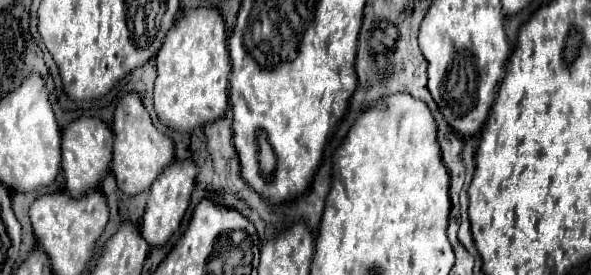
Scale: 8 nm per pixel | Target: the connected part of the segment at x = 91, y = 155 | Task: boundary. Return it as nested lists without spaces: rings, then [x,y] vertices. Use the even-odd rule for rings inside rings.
[[[81,117],[73,121],[65,131],[61,139],[61,167],[65,173],[65,189],[73,197],[81,197],[87,189],[95,189],[101,181],[101,175],[111,165],[113,153],[113,131],[97,117]]]

